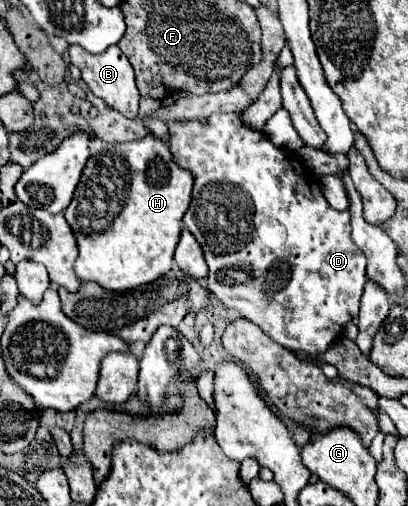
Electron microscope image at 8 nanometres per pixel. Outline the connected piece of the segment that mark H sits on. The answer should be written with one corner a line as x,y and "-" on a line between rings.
146,135
144,139
136,139
136,141
128,141
128,143
102,143
100,149
94,149
92,145
92,153
90,153
90,159
88,159
88,167
84,169
84,175
74,191
74,199
72,203
68,205
68,209
64,211
66,215
66,221
70,223
74,235
76,235
76,241
78,241
78,259
74,263
74,271
76,275
82,279
82,281
94,281
98,285
102,285
104,289
110,289
110,291
126,291
126,289
134,289
134,287
140,287
140,285
146,285
146,283
152,283
158,279
158,275
164,275
166,271
170,271
172,267
172,257
174,257
174,249
176,249
176,243
180,239
180,231
182,231
182,215
186,213
186,209
190,207
190,199
192,199
192,185
194,185
194,177
190,175
190,171
178,167
178,163
174,163
172,155
170,155
170,147
168,143
164,143
162,139
154,137
154,135

